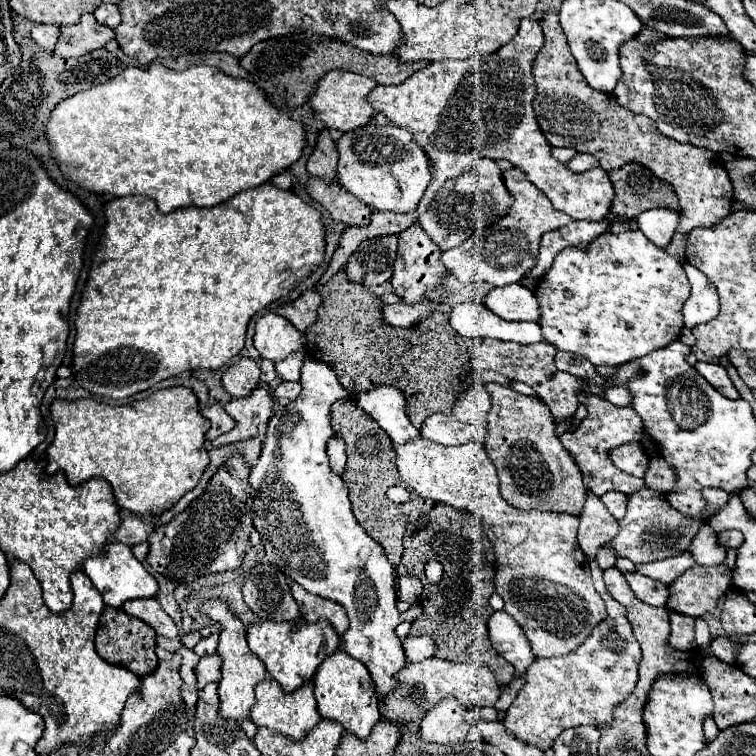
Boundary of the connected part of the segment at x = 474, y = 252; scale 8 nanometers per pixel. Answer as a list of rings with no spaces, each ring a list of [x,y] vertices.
[[[519,168],[503,172],[503,180],[515,202],[509,208],[509,214],[495,224],[495,232],[477,232],[469,236],[461,246],[441,254],[441,262],[447,266],[447,270],[465,284],[489,282],[493,286],[507,286],[519,282],[525,276],[525,272],[529,272],[537,262],[541,236],[571,222],[567,214],[557,212],[551,206],[549,198],[541,190],[537,190]]]

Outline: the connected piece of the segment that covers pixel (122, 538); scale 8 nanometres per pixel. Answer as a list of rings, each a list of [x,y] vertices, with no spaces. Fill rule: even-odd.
[[[125,516],[121,520],[121,526],[119,526],[117,534],[113,536],[113,540],[127,544],[127,546],[135,546],[141,542],[147,542],[147,538],[153,530],[155,530],[155,524],[143,522],[139,516]]]

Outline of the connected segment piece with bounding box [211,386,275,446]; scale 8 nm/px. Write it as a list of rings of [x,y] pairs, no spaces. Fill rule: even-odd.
[[[257,386],[257,390],[253,390],[253,394],[245,398],[231,398],[231,402],[227,402],[223,408],[229,416],[237,420],[237,426],[231,432],[211,440],[211,446],[225,446],[255,436],[257,426],[269,422],[273,414],[273,404],[275,402],[271,398],[271,392],[263,386]]]

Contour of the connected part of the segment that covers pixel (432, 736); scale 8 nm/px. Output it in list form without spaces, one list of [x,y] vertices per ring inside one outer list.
[[[449,696],[423,718],[419,734],[423,742],[455,746],[465,740],[475,720],[479,720],[477,708],[463,708],[453,696]]]

